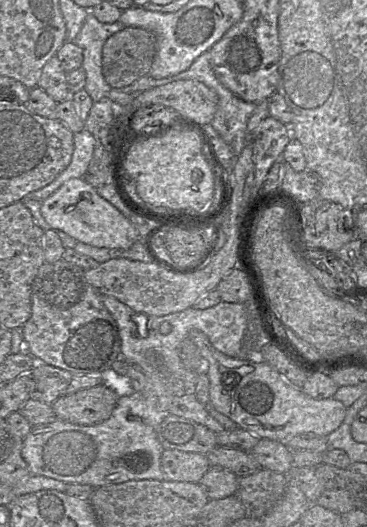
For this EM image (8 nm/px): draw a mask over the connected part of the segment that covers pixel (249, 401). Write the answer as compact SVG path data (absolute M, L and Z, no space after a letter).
M192 330L189 338L205 360L204 372L209 378L212 406L244 429L261 439L285 443L290 438L313 433L327 437L342 424L347 407L333 398L313 399L302 388L296 388L283 375L260 358L229 357L215 349L200 330Z

